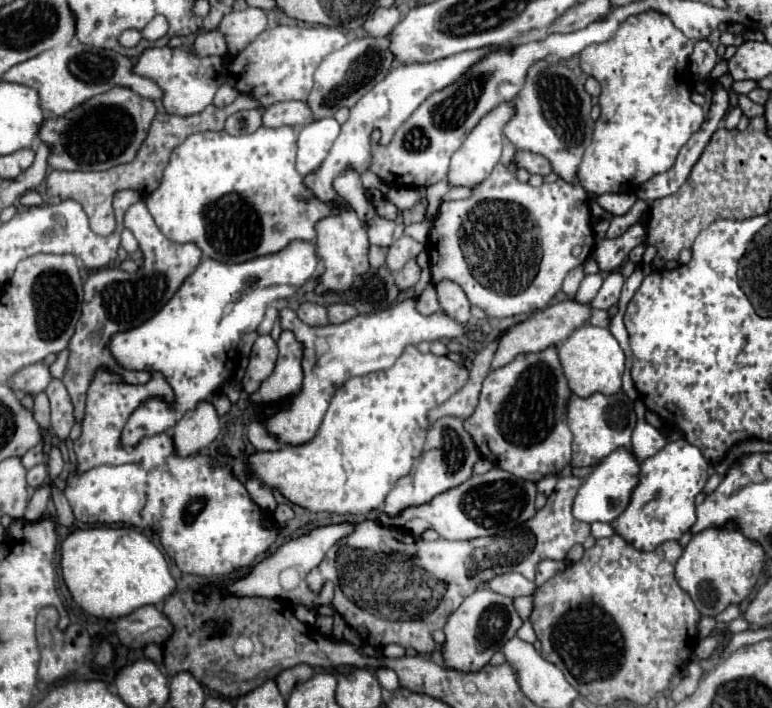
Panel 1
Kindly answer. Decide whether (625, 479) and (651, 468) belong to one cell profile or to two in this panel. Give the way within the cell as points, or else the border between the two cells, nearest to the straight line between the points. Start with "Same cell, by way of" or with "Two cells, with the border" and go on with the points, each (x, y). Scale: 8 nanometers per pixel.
Two cells, with the border (610, 523), (615, 518), (620, 517), (629, 505), (632, 491), (636, 489), (638, 482), (640, 463)

